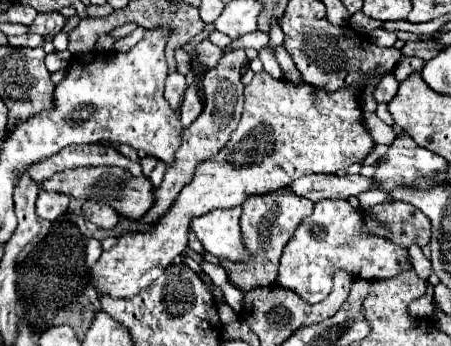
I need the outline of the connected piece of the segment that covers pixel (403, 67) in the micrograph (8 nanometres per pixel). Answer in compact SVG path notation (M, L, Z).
M408 56L408 58L400 58L400 62L398 62L398 66L396 66L396 80L404 80L410 72L416 72L416 70L420 70L424 66L424 62L420 60L420 58L412 58L412 56Z

